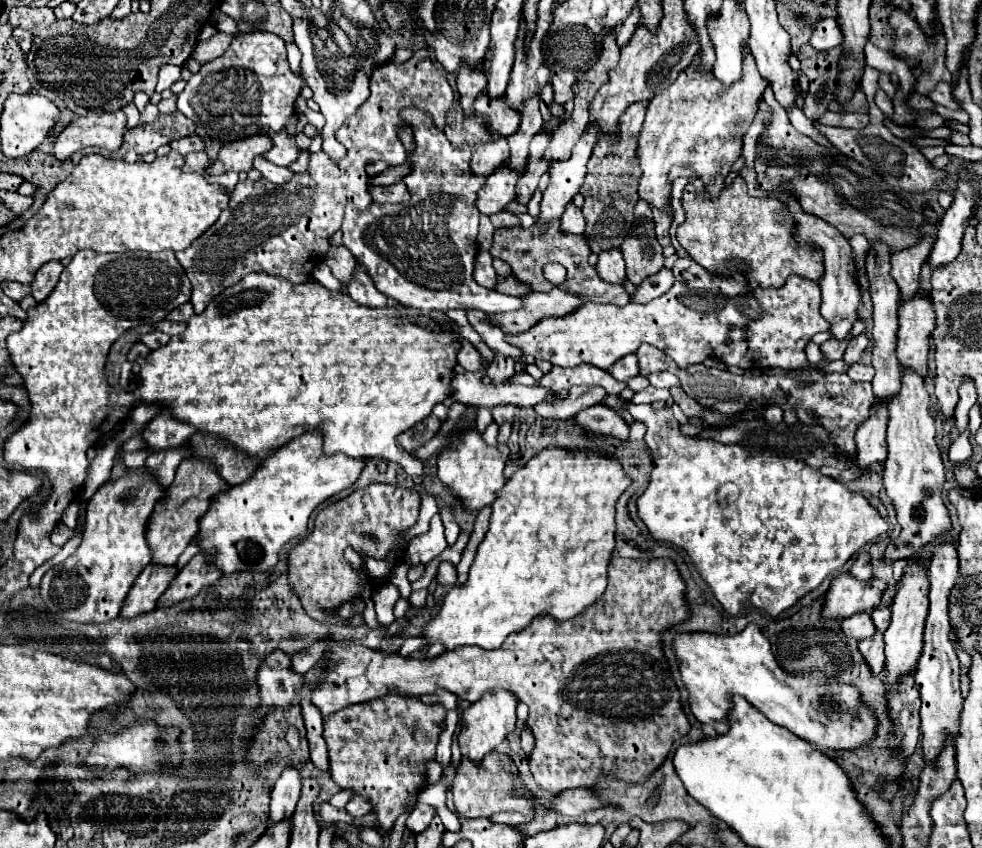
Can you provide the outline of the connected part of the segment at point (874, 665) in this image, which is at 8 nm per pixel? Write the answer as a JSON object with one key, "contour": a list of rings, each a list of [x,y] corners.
{"contour":[[[881,632],[873,636],[873,640],[861,640],[859,642],[859,652],[865,658],[869,670],[873,676],[881,674],[881,664],[885,664],[885,654],[883,654],[883,644],[881,644]]]}

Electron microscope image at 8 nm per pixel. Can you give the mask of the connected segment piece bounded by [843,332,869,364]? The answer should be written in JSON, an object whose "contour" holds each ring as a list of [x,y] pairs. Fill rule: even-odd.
{"contour":[[[861,332],[861,334],[855,336],[855,338],[851,338],[851,340],[849,340],[849,346],[847,346],[847,352],[843,354],[843,360],[845,360],[847,364],[859,362],[863,350],[867,348],[867,344],[869,344],[869,338],[867,338],[865,332]]]}

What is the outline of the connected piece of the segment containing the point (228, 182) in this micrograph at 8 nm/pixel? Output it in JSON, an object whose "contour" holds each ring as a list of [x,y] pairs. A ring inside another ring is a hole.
{"contour":[[[227,172],[227,174],[221,174],[221,176],[209,176],[209,182],[219,182],[219,186],[223,186],[227,194],[231,194],[231,190],[237,184],[237,174],[235,172]]]}

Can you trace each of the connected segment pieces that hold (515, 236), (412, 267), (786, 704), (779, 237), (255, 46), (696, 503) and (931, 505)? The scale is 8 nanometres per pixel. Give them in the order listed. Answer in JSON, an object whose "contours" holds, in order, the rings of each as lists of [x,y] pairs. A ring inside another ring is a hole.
{"contours":[[[[559,222],[557,224],[549,224],[547,232],[537,232],[537,226],[531,228],[499,228],[495,230],[495,238],[493,238],[493,246],[489,250],[493,256],[499,256],[501,260],[505,260],[511,270],[513,276],[521,282],[525,282],[531,290],[537,292],[549,292],[551,284],[543,278],[543,266],[547,262],[561,262],[567,270],[567,280],[561,284],[563,290],[577,294],[583,302],[597,302],[597,304],[615,304],[615,306],[625,306],[629,302],[629,294],[625,292],[623,286],[617,284],[609,284],[603,282],[597,276],[597,270],[593,266],[589,266],[587,256],[589,246],[585,244],[583,236],[575,236],[575,234],[563,234],[559,230]]],[[[407,108],[401,114],[413,126],[415,142],[415,150],[409,155],[411,172],[403,178],[411,200],[407,204],[383,206],[373,202],[369,212],[359,212],[349,204],[341,228],[343,246],[367,268],[377,290],[399,304],[423,312],[477,308],[485,314],[495,314],[521,308],[519,298],[481,288],[471,276],[479,228],[475,200],[479,188],[485,184],[485,176],[473,176],[473,172],[469,172],[473,148],[453,148],[445,132],[437,130],[419,108]],[[379,224],[381,234],[377,236]]],[[[747,624],[745,630],[735,634],[715,634],[715,632],[677,632],[673,640],[673,652],[679,664],[681,680],[689,692],[689,708],[701,724],[709,724],[715,732],[727,732],[727,712],[729,700],[733,694],[741,694],[753,708],[763,712],[771,722],[789,728],[803,740],[821,744],[821,748],[839,750],[839,748],[857,748],[865,740],[873,736],[875,718],[871,710],[867,710],[861,700],[859,692],[849,684],[835,684],[827,682],[821,674],[803,674],[791,676],[779,668],[773,658],[769,640],[761,634],[757,624]]],[[[741,176],[733,180],[731,186],[723,188],[721,194],[713,200],[711,194],[703,188],[703,184],[697,178],[691,178],[689,184],[683,190],[683,210],[685,210],[685,222],[677,228],[677,240],[687,250],[687,254],[701,264],[705,270],[717,274],[717,276],[731,276],[733,272],[739,272],[737,262],[745,264],[745,278],[749,288],[781,288],[789,274],[807,274],[809,280],[817,282],[823,276],[823,256],[815,248],[801,248],[793,240],[793,232],[789,232],[789,220],[785,220],[785,212],[781,212],[781,204],[769,198],[753,198],[747,194],[747,186]]],[[[249,32],[237,34],[223,56],[205,62],[197,74],[193,74],[181,94],[177,94],[177,110],[183,112],[209,140],[219,140],[221,144],[243,140],[259,134],[261,130],[281,132],[289,118],[295,114],[295,98],[299,96],[301,80],[291,72],[287,62],[285,42],[271,32]]],[[[629,402],[627,410],[647,426],[645,442],[653,454],[651,480],[647,490],[637,498],[637,514],[655,540],[671,542],[687,552],[705,584],[729,614],[737,614],[749,606],[765,610],[771,616],[781,614],[889,528],[863,494],[849,492],[801,460],[751,456],[739,444],[729,446],[683,436],[669,408],[653,412],[649,404]]],[[[903,372],[903,386],[897,394],[897,400],[887,404],[889,424],[887,424],[887,444],[889,456],[885,460],[883,484],[887,496],[893,502],[897,512],[897,522],[901,524],[899,538],[887,546],[881,564],[895,564],[897,560],[919,560],[921,550],[951,532],[949,512],[941,498],[941,488],[945,484],[941,452],[935,444],[935,424],[927,410],[929,394],[923,386],[923,380],[915,372]]]]}

